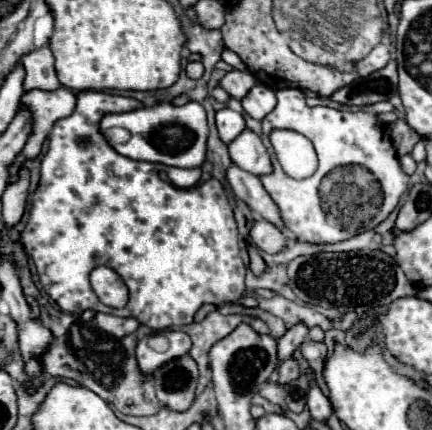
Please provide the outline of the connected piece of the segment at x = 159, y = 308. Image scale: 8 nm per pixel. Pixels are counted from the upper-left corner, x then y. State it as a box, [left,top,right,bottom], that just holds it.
[20,91,246,331]

